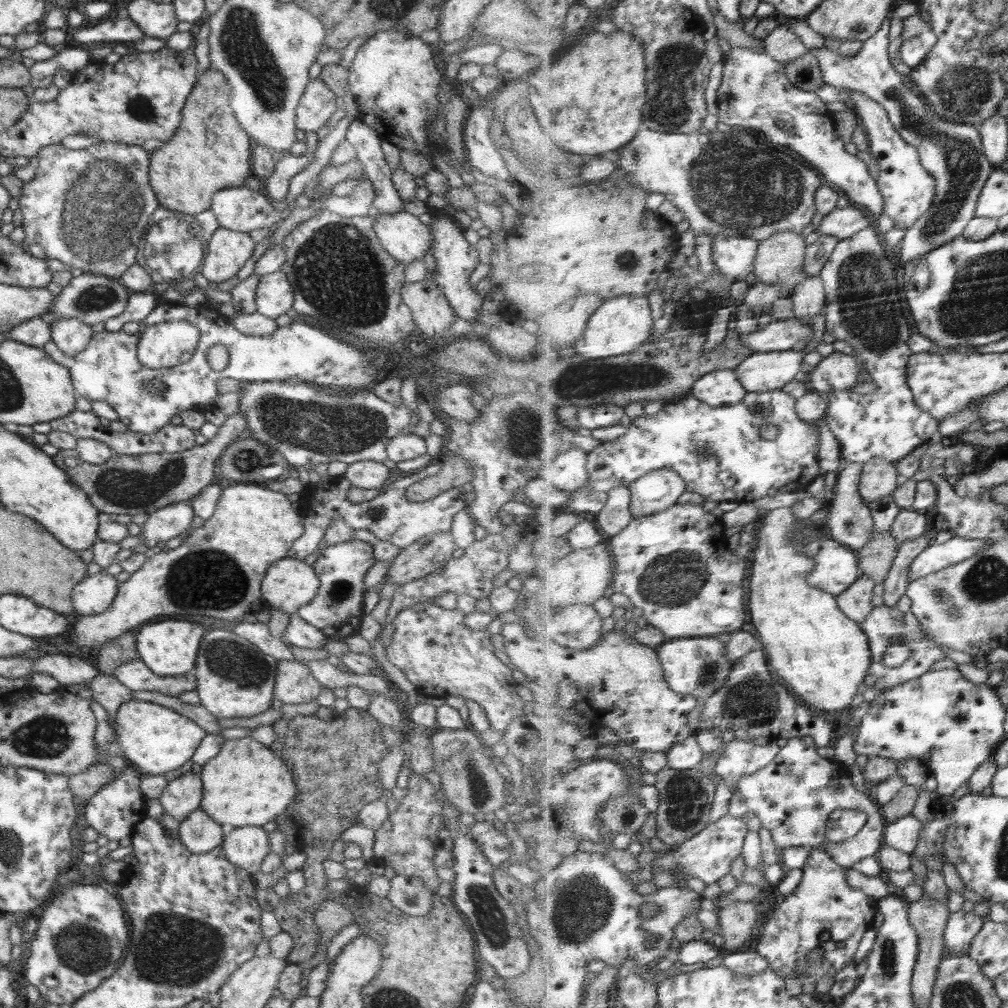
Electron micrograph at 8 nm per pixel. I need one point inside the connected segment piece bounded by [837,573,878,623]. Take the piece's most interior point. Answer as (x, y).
(857, 602)

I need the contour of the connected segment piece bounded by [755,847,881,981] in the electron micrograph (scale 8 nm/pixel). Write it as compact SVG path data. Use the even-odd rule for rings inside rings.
M821 847L814 848L806 866L805 879L799 886L799 890L790 896L786 896L783 903L775 906L772 917L766 923L758 944L755 949L758 953L768 958L770 967L778 971L784 979L792 977L813 977L816 981L822 980L824 976L836 977L838 972L844 971L846 966L855 965L854 958L860 948L860 942L864 934L875 924L876 915L881 910L881 903L876 897L858 890L849 882L851 869L840 866L831 854ZM810 953L824 953L822 961L810 961Z

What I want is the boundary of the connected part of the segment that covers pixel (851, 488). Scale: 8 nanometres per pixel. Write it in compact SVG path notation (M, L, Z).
M850 462L850 464L845 464L842 467L838 473L836 487L832 493L829 516L823 522L832 540L836 540L843 546L856 551L864 549L876 538L875 520L873 519L872 510L869 508L869 502L860 493L864 468L865 464L859 462Z

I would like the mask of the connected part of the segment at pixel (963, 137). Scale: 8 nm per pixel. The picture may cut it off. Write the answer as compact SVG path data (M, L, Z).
M893 14L884 20L883 30L876 37L866 41L856 57L844 57L832 51L830 45L814 48L809 52L820 60L825 82L841 88L864 91L877 100L891 115L896 130L903 138L919 149L924 166L937 178L937 197L926 216L923 216L903 239L899 262L903 269L914 262L920 262L933 250L942 248L956 237L965 236L967 226L977 217L979 200L991 174L996 170L984 147L983 134L974 124L952 123L937 114L926 96L914 94L906 86L907 76L896 72L890 56L890 24Z

